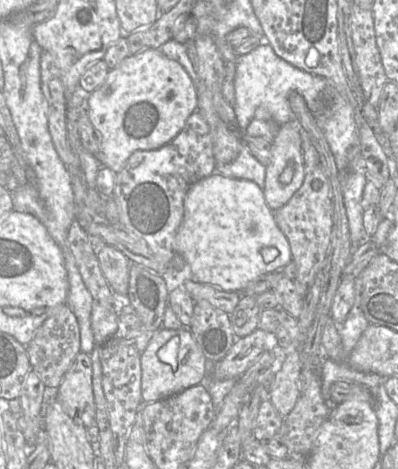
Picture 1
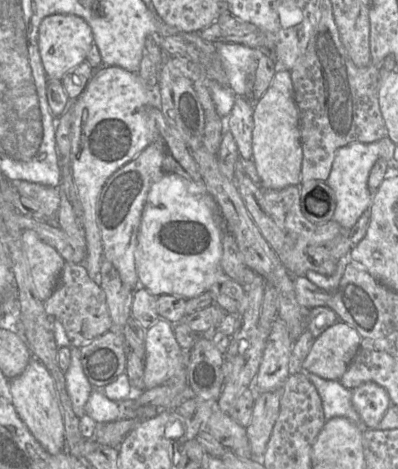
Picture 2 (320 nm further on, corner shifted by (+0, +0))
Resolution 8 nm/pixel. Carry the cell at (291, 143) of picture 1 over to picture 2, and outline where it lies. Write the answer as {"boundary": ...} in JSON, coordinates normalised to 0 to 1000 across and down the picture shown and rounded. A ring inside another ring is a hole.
{"boundary":[[[698,145],[663,203],[641,217],[636,343],[661,403],[754,394],[761,324],[754,301],[751,237],[739,211],[729,149]]]}

